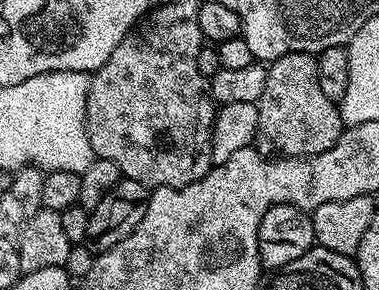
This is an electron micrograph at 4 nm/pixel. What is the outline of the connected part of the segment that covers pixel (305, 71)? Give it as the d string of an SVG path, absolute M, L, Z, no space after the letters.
M292 52L276 59L266 66L266 79L264 80L264 92L258 97L258 138L266 141L271 146L271 151L288 158L310 158L313 154L328 152L332 144L342 135L344 123L341 109L324 96L320 88L320 76L318 75L318 60L313 53Z

